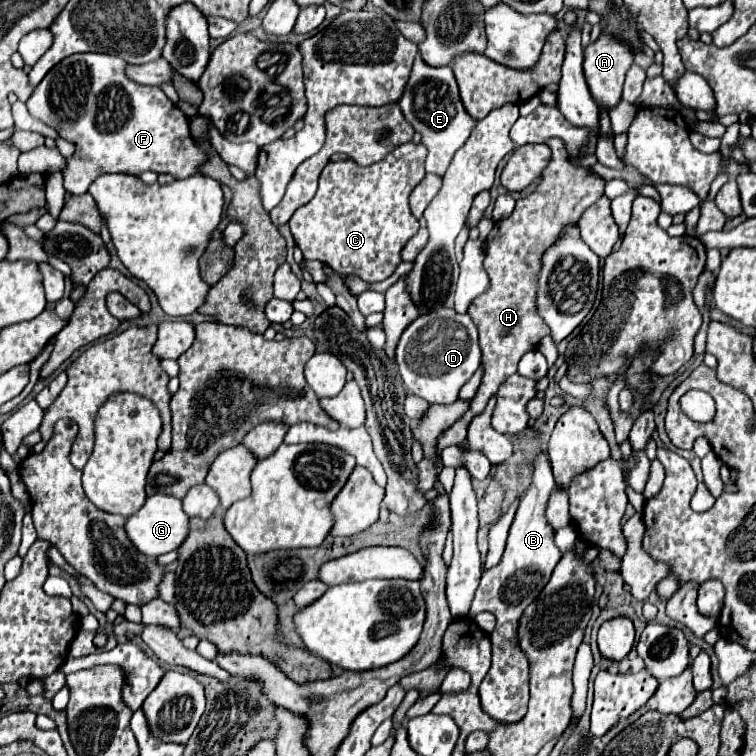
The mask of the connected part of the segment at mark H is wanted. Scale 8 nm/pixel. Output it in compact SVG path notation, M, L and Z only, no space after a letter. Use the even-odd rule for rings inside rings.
M558 138L548 140L548 148L552 150L550 164L544 168L536 190L520 198L516 202L514 212L508 218L498 220L494 224L494 232L490 232L490 236L486 238L484 270L490 278L490 286L482 296L474 298L472 304L468 306L468 314L472 316L480 332L484 376L482 376L482 384L476 396L470 400L470 412L466 412L462 420L456 420L438 438L438 464L430 464L430 460L422 460L418 464L418 470L420 470L418 486L424 492L434 488L436 478L442 484L442 488L450 492L452 482L454 482L454 468L442 470L442 460L440 460L442 448L462 444L466 440L470 420L486 408L488 400L498 392L500 384L516 372L520 358L528 350L534 350L538 342L546 334L550 334L548 324L538 316L538 310L536 310L536 290L538 290L538 272L542 268L542 252L546 252L546 248L550 248L550 244L554 244L554 240L562 236L562 230L566 226L578 224L582 212L604 194L602 178L590 176L586 168L574 168L568 162L568 152L562 140Z

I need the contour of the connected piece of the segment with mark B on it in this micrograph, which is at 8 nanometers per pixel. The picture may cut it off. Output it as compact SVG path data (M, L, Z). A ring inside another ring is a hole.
M540 454L534 462L534 480L528 492L522 496L514 522L510 526L510 536L506 542L506 552L498 566L482 574L470 616L480 612L492 612L496 616L496 628L490 634L492 642L492 668L480 684L480 702L492 720L502 724L514 724L526 716L528 708L528 660L518 644L518 620L528 604L532 604L542 588L548 584L554 566L558 564L562 552L554 544L554 528L548 524L544 512L554 490L554 476L546 454Z

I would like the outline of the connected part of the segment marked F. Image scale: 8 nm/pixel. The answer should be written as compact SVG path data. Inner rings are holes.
M74 54L56 64L44 80L36 86L34 94L26 102L30 114L52 126L60 138L76 146L74 156L66 160L62 170L64 188L68 194L86 194L94 178L102 174L140 174L152 170L156 174L170 174L176 180L198 174L198 168L208 162L210 154L198 146L190 136L190 122L184 112L176 110L176 104L166 98L158 86L142 86L124 76L124 62L112 54Z

